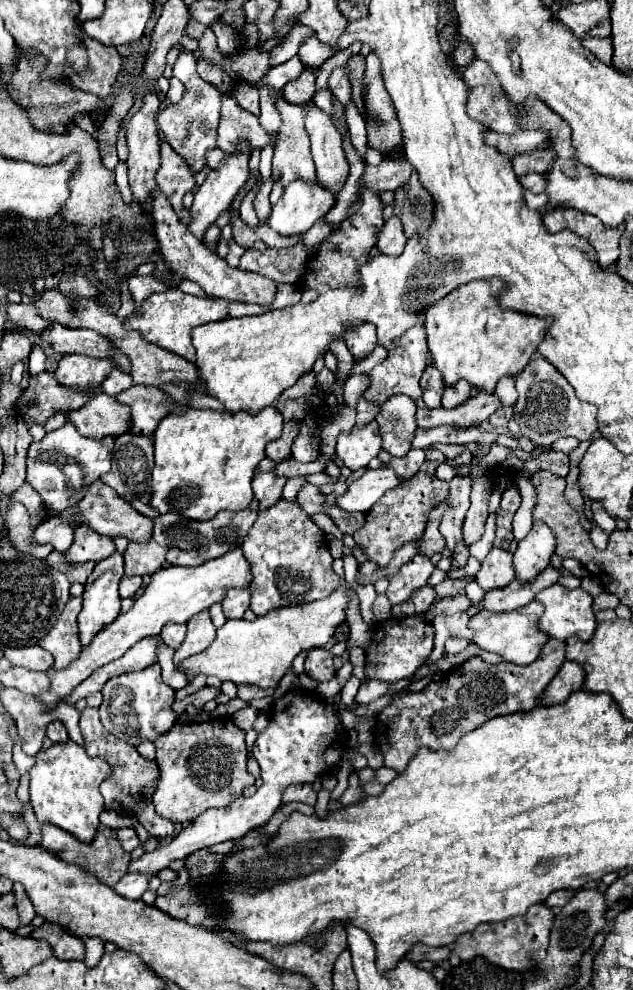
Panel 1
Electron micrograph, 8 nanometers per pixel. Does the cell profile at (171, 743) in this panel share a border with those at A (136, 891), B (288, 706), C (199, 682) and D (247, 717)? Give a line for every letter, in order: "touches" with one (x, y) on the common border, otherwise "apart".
A: apart
B: touches (217, 808)
C: apart
D: touches (237, 725)

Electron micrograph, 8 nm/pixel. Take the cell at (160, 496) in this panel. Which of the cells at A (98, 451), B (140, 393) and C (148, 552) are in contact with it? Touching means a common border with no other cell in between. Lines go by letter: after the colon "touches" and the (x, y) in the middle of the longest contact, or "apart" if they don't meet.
A: apart
B: touches (159, 422)
C: apart

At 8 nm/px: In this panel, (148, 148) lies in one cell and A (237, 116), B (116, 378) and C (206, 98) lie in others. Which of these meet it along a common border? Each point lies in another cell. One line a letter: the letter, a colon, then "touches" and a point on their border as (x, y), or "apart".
A: apart
B: apart
C: touches (158, 127)

